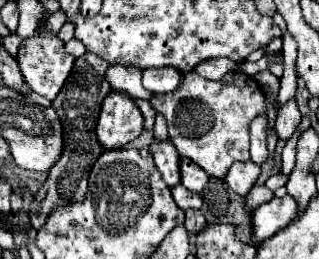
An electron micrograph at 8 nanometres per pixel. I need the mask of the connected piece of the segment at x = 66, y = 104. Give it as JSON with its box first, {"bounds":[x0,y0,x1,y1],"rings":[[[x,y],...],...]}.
{"bounds":[29,52,111,228],"rings":[[[85,52],[81,58],[75,60],[75,66],[63,90],[51,102],[51,108],[59,112],[59,120],[63,126],[63,150],[61,150],[57,164],[51,168],[47,182],[41,186],[41,190],[31,202],[29,218],[31,218],[31,226],[35,228],[41,228],[49,212],[57,208],[59,204],[67,204],[71,200],[83,200],[83,196],[87,194],[87,178],[89,178],[91,166],[103,152],[103,146],[97,140],[95,128],[97,128],[101,102],[111,92],[111,86],[105,80],[107,68],[109,64],[105,60],[99,60],[99,56],[91,56],[91,52]]]}

